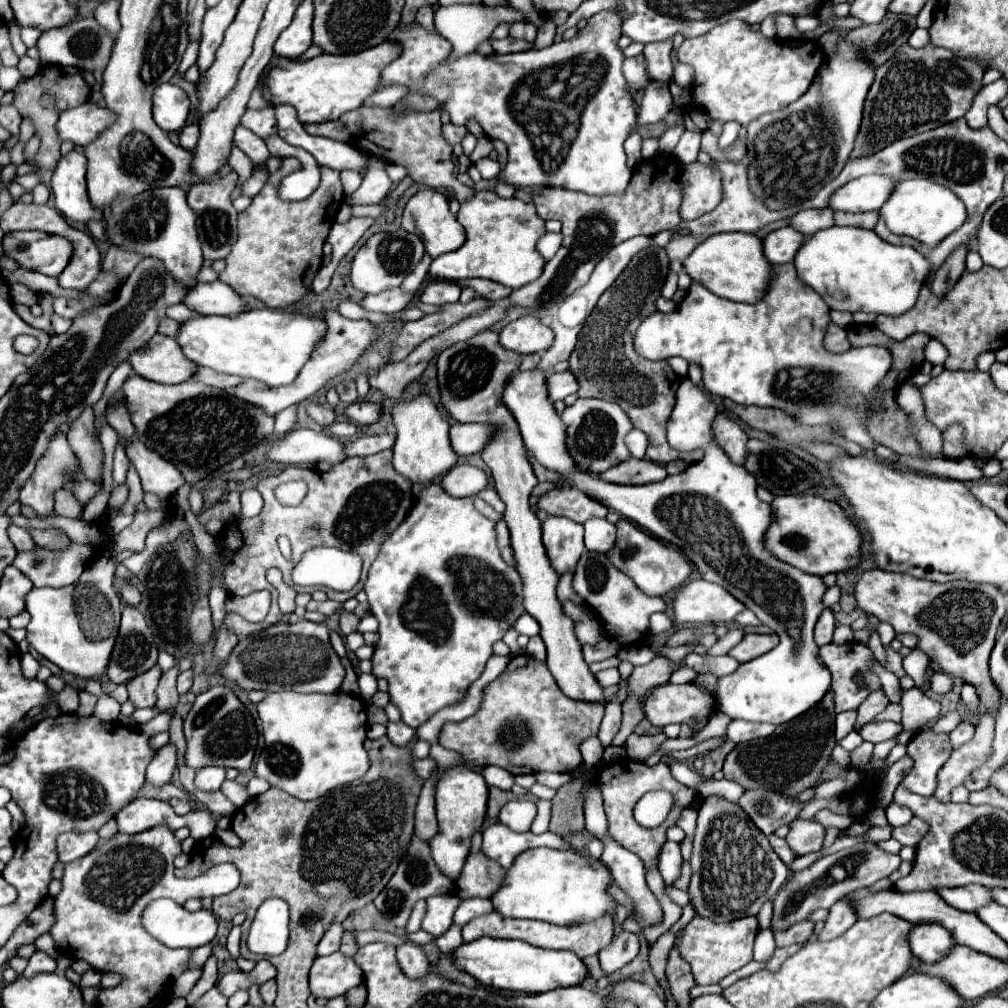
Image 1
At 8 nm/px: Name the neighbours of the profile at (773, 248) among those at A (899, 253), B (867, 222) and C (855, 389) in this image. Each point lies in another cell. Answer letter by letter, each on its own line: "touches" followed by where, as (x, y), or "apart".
A: touches (798, 249)
B: apart
C: touches (782, 264)

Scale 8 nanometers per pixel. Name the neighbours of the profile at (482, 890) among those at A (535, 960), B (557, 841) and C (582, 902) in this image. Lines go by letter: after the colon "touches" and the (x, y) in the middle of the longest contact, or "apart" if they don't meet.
A: apart
B: touches (493, 859)
C: touches (499, 884)

